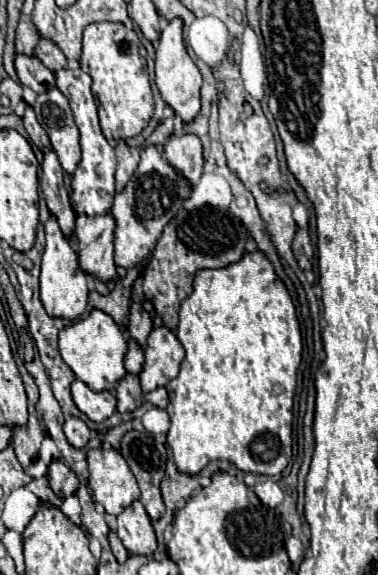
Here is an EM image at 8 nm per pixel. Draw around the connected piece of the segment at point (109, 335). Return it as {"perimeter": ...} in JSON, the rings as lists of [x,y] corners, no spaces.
{"perimeter":[[[92,311],[86,319],[72,323],[60,331],[60,355],[64,363],[72,369],[76,379],[86,383],[92,391],[112,391],[114,385],[126,375],[124,355],[128,351],[128,341],[124,333],[114,323],[114,319],[102,311]]]}

